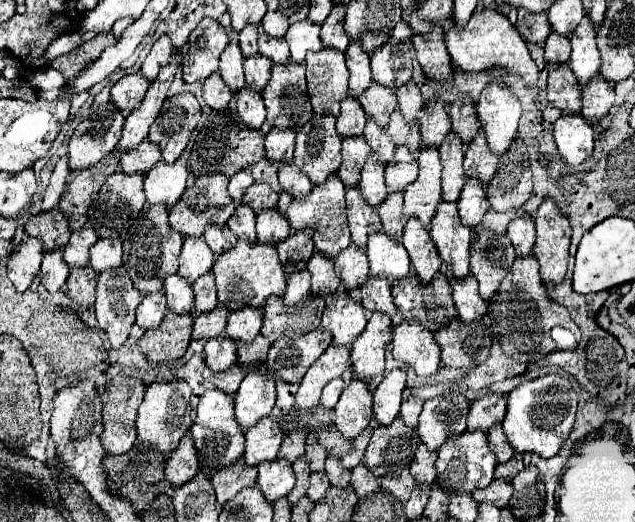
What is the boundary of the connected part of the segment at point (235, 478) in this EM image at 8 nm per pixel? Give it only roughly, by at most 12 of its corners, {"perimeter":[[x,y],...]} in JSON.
{"perimeter":[[243,457],[211,481],[219,505],[255,485],[257,471]]}

